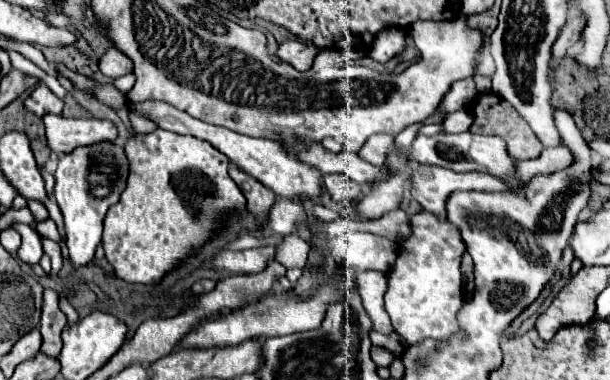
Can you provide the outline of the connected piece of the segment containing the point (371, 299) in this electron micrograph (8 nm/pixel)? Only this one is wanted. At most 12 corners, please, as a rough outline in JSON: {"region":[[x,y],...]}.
{"region":[[386,271],[358,273],[358,291],[374,331],[392,333],[384,311]]}

